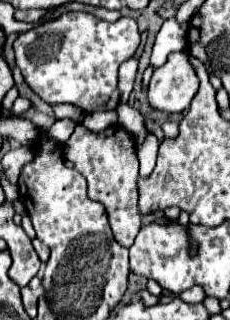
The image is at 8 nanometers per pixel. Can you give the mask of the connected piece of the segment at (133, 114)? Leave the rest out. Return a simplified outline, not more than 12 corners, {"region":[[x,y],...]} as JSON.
{"region":[[119,103],[119,125],[135,133],[139,149],[147,137],[143,115]]}

